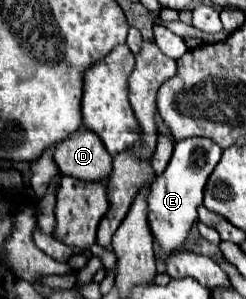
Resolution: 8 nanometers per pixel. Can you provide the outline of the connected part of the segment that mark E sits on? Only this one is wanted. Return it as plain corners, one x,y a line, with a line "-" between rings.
190,137
184,141
176,141
174,145
174,155
162,175
158,175
150,183
150,191
146,197
148,203
148,227
158,241
160,249
164,253
172,253
174,249
184,249
188,231
198,219
196,207
202,203
204,197
204,185
218,165
222,157
222,149
212,141
204,137

